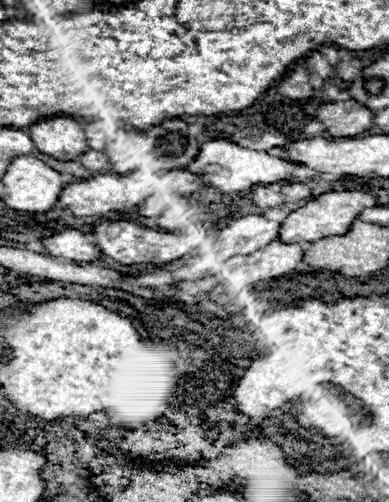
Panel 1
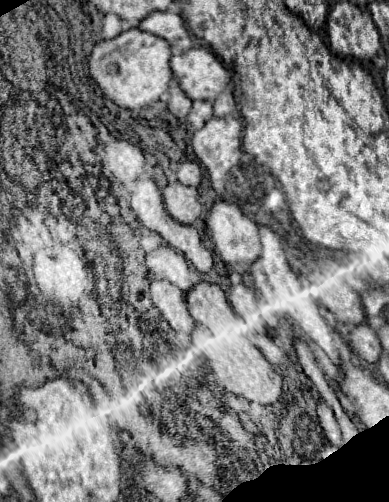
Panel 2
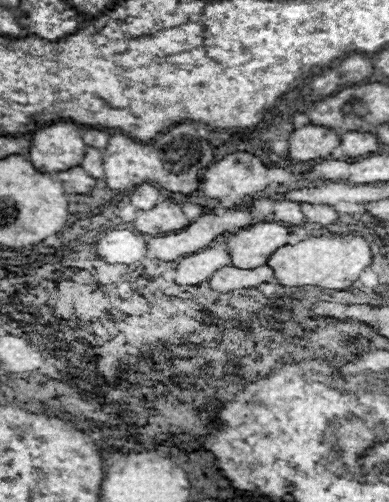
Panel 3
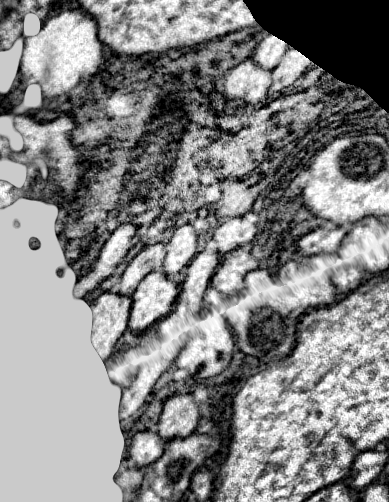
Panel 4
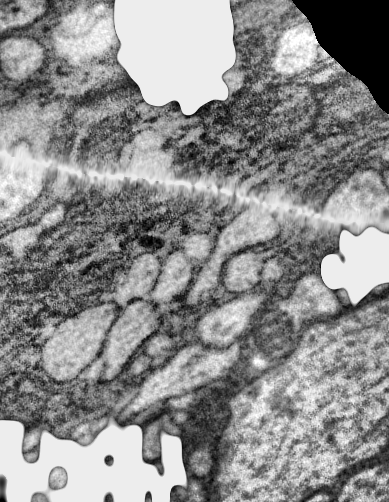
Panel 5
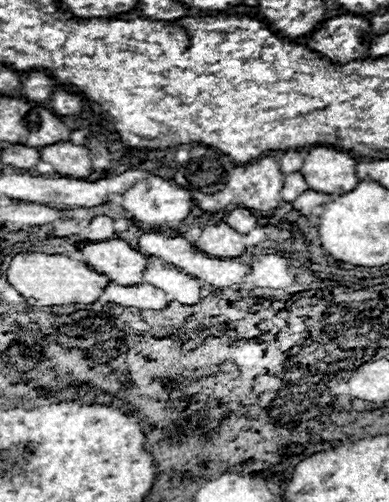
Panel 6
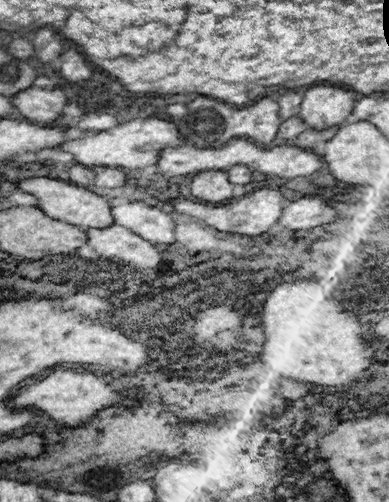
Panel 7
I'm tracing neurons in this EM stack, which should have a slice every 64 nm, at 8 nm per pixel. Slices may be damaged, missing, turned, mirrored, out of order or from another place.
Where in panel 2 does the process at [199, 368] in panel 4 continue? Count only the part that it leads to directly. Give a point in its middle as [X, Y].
[236, 238]

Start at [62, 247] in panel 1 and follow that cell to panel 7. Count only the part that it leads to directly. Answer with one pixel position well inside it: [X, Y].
[308, 212]

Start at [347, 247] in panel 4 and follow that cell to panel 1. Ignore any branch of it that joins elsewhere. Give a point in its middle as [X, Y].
[61, 138]

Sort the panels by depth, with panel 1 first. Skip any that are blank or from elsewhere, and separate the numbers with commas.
1, 7, 5, 2, 6, 3, 4

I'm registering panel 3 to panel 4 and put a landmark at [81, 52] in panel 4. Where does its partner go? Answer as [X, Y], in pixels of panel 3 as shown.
[130, 480]

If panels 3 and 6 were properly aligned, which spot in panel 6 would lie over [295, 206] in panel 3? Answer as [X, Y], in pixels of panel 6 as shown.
[89, 226]

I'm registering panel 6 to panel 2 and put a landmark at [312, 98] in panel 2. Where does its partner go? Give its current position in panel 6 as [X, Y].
[253, 77]

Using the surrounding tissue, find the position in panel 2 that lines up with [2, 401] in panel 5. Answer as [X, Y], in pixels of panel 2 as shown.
[301, 455]

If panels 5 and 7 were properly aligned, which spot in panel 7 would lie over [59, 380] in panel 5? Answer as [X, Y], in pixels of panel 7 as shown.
[5, 214]

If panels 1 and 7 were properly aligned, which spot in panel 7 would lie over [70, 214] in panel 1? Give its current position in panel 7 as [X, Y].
[317, 179]

